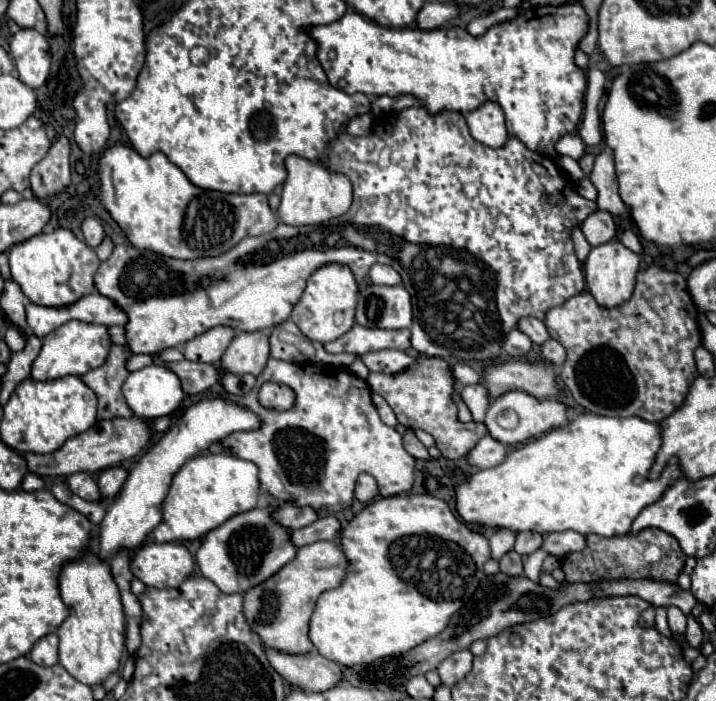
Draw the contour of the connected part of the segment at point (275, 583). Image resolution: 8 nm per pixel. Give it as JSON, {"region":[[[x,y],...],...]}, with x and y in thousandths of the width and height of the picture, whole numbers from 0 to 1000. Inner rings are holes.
{"region":[[[447,770],[416,782],[416,790],[388,819],[355,836],[341,847],[341,876],[352,899],[363,907],[372,924],[385,924],[399,933],[427,933],[439,924],[430,907],[430,890],[444,850],[472,839],[483,825],[486,799],[469,773]]]}

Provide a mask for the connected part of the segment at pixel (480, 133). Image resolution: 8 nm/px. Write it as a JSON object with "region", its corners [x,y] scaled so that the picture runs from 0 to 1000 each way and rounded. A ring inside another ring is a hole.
{"region":[[[676,146],[673,151],[668,151],[659,160],[651,160],[651,174],[656,183],[656,191],[687,211],[698,211],[704,208],[704,203],[709,200],[709,188],[704,180],[704,160],[698,154],[696,146]]]}

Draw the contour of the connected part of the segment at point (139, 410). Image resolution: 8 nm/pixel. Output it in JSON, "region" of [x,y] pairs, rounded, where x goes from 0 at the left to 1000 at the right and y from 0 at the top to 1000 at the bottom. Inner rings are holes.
{"region":[[[209,519],[182,531],[170,559],[184,588],[204,599],[240,591],[257,571],[251,539],[232,519]]]}

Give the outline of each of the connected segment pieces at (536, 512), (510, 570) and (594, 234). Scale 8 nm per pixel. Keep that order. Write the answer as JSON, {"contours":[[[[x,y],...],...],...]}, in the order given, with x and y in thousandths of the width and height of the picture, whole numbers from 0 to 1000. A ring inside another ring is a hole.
{"contours":[[[[810,591],[804,599],[799,599],[796,605],[785,608],[785,611],[774,611],[768,613],[765,619],[760,619],[757,625],[749,625],[726,639],[721,639],[718,645],[712,645],[707,650],[707,656],[698,662],[698,665],[690,665],[690,668],[682,668],[682,670],[670,670],[665,676],[659,676],[659,682],[654,682],[654,688],[642,688],[637,693],[637,725],[640,725],[640,733],[651,742],[651,745],[670,745],[676,750],[696,750],[696,753],[712,753],[712,756],[721,756],[721,759],[732,759],[732,756],[746,756],[746,759],[788,759],[788,756],[802,756],[802,759],[810,759],[810,762],[835,762],[835,765],[844,765],[844,767],[855,767],[855,765],[872,765],[880,759],[883,753],[883,745],[885,739],[908,719],[913,719],[944,685],[953,682],[953,670],[947,665],[944,656],[933,659],[925,670],[925,676],[916,682],[916,685],[908,685],[905,682],[905,673],[916,656],[916,645],[922,642],[925,636],[925,616],[922,616],[922,605],[919,602],[905,602],[905,599],[897,599],[891,593],[877,593],[877,596],[849,596],[849,593],[838,593],[838,591]]],[[[712,785],[709,790],[704,790],[704,793],[698,796],[698,813],[701,813],[704,819],[715,819],[715,822],[729,819],[729,816],[732,816],[732,813],[729,813],[729,793],[721,790],[718,785]]],[[[832,300],[813,317],[813,331],[824,351],[838,351],[860,337],[860,320],[852,302]]]]}

